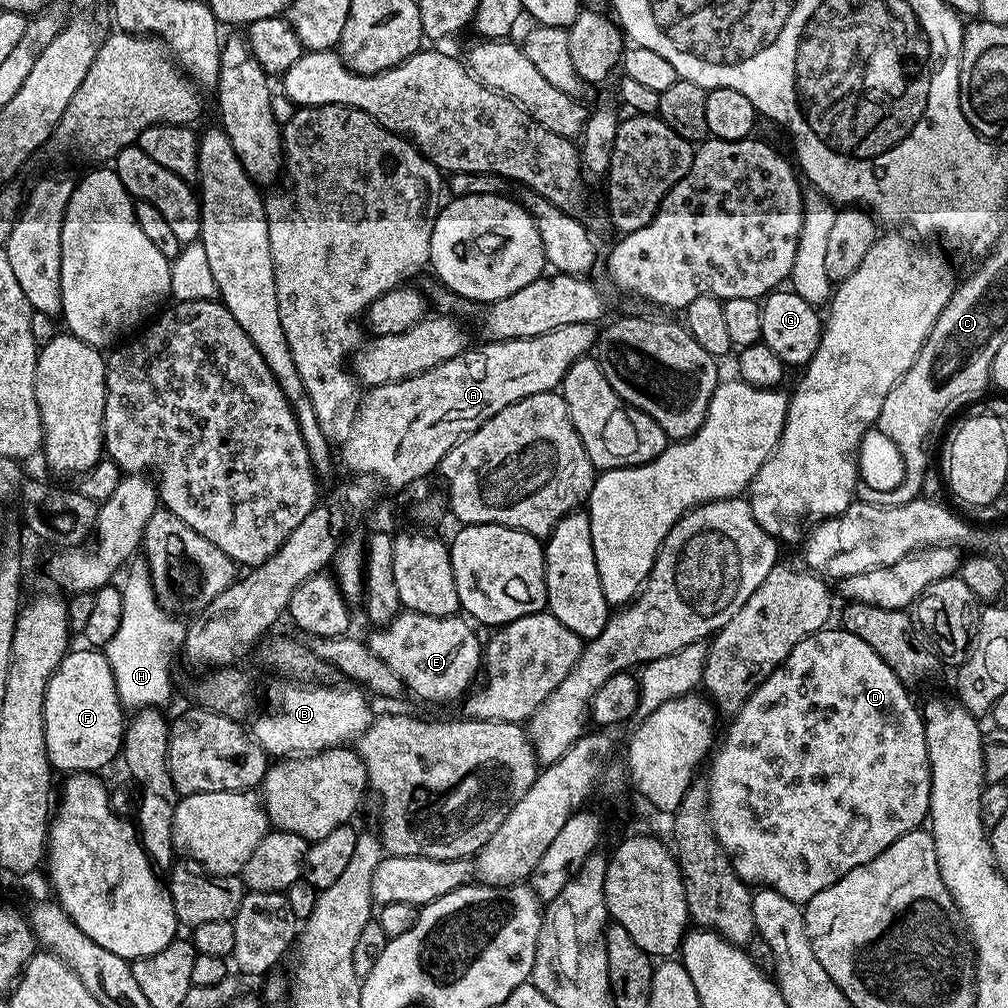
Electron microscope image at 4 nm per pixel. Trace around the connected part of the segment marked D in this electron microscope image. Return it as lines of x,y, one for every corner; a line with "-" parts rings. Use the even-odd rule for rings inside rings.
839,626
825,627
822,632
807,636
771,674
761,682
750,694
750,698
731,717
732,725
728,733
719,741
714,755
711,757
712,769
708,772
706,787
708,790
708,819
712,821
712,829
724,852
732,859
734,870
742,879
752,886
763,886
778,890
790,902
798,905
807,904
814,894
826,890
826,886
834,886
850,870
868,864
882,850
886,850
902,834
915,832
920,823
928,820
930,806
930,762
926,750
926,734
924,718
918,704
912,701
909,689
890,670
886,662
862,638
846,634

